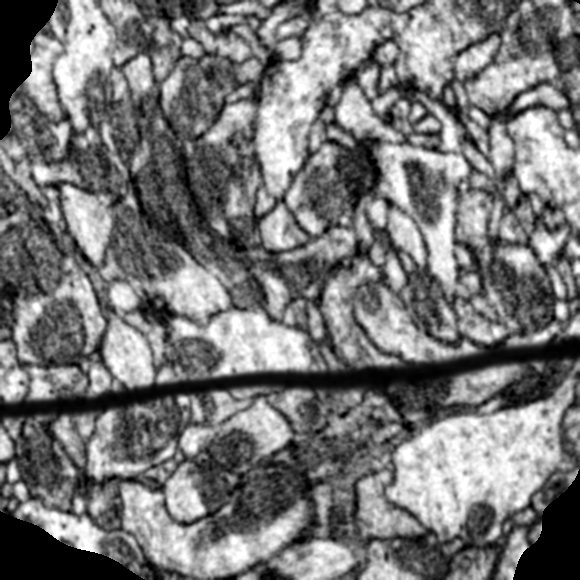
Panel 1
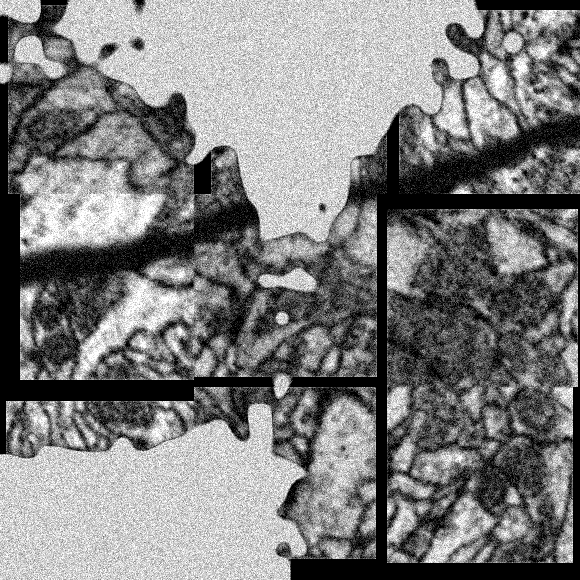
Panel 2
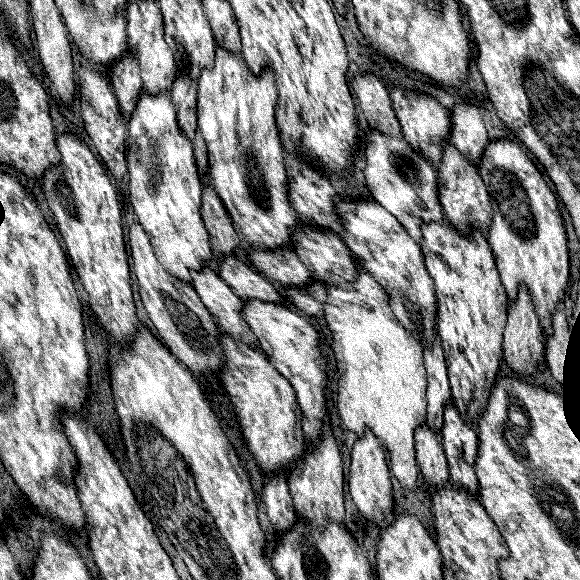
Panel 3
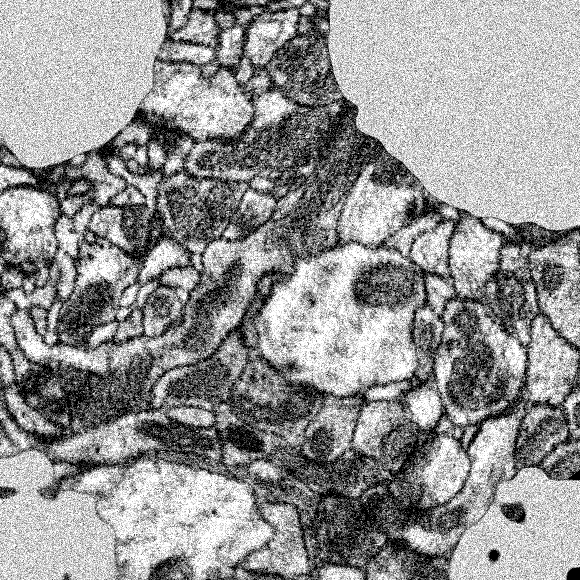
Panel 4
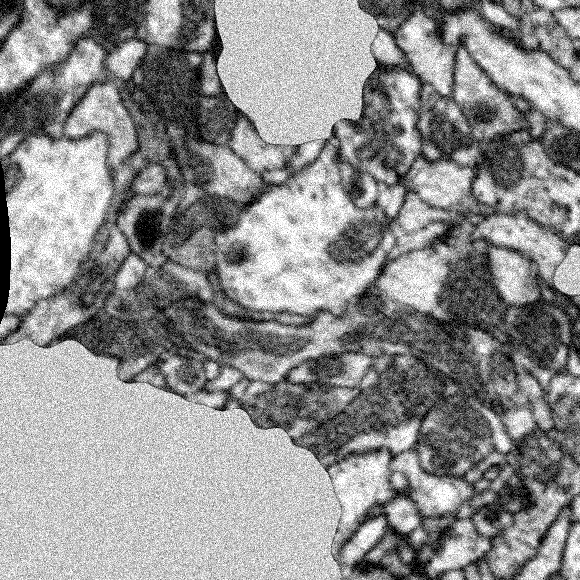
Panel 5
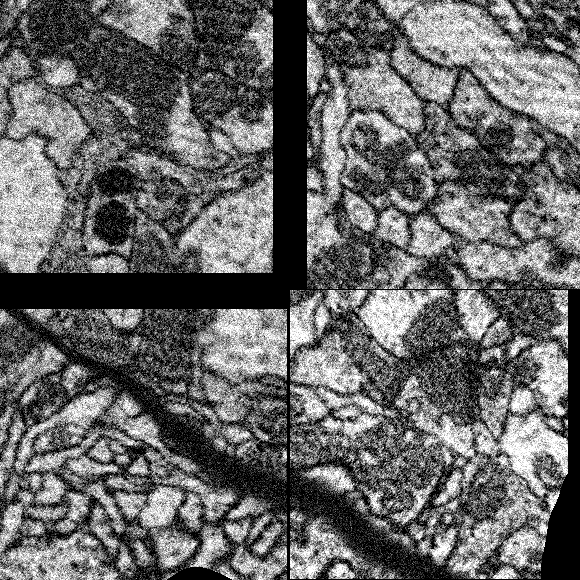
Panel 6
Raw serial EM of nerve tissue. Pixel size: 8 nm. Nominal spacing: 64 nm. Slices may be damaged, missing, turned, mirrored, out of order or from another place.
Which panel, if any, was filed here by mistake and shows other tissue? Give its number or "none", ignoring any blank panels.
3

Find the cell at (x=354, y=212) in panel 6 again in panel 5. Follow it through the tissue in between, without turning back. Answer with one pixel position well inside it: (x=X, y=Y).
(x=361, y=188)

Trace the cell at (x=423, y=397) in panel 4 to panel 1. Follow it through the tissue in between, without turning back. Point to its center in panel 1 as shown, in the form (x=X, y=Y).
(x=193, y=440)

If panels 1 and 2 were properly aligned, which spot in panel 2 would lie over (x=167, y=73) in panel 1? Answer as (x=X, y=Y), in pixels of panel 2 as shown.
(x=486, y=397)

